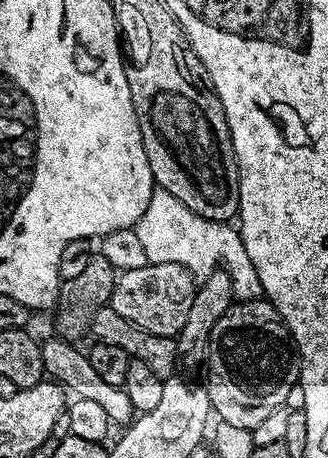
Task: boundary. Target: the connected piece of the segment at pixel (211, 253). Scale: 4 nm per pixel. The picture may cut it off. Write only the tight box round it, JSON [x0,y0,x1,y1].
[135,187,262,301]

